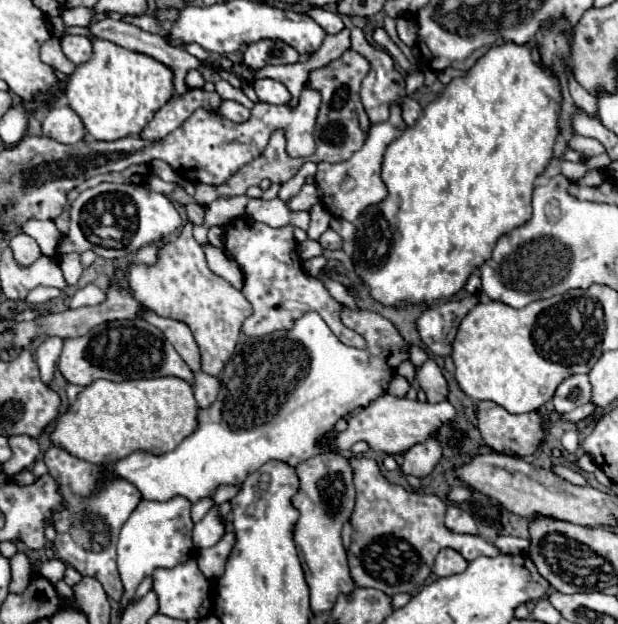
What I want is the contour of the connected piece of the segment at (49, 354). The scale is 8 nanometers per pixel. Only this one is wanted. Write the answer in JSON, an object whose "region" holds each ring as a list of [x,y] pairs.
{"region":[[[49,337],[41,343],[41,347],[37,349],[37,365],[39,365],[39,373],[41,373],[41,379],[45,383],[51,381],[53,377],[53,371],[55,371],[55,365],[57,365],[57,359],[61,355],[61,349],[63,349],[63,339],[59,337]]]}

